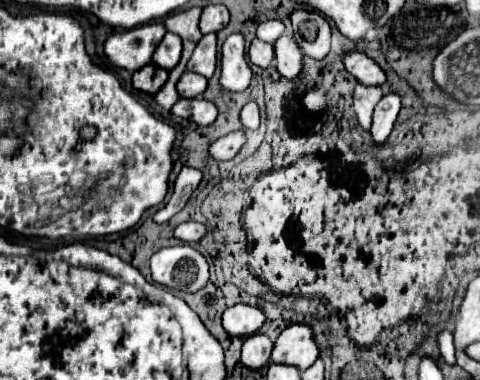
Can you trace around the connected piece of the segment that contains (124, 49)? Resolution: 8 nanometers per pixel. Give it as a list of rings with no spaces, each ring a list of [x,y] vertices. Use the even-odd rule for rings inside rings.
[[[162,21],[114,33],[104,43],[104,55],[114,67],[138,71],[150,63],[150,57],[164,33],[166,29],[162,27]]]

